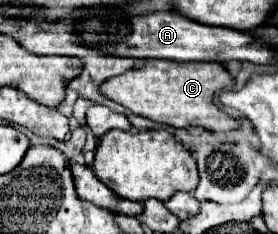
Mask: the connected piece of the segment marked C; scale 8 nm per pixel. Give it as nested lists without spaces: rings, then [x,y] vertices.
[[[148,60],[140,68],[132,68],[120,76],[106,80],[100,86],[100,92],[106,94],[110,100],[122,104],[124,108],[132,110],[134,114],[150,118],[154,122],[162,122],[174,128],[202,126],[214,132],[228,132],[240,128],[240,124],[214,104],[214,94],[232,84],[234,78],[224,68],[224,64]]]

